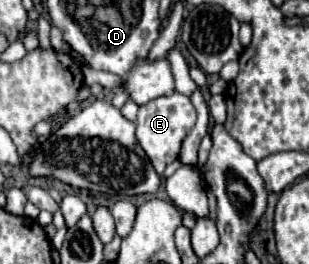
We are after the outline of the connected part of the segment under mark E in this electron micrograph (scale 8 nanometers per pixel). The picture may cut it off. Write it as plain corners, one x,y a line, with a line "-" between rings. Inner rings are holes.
174,92
172,96
156,98
144,106
140,106
138,120
136,120
136,138
138,138
140,146
144,148
144,152
148,154
154,170
160,176
162,176
164,168
178,158
180,144
186,138
186,134
192,130
194,122
196,122
196,110
194,110
190,98
184,94
178,94
178,92

